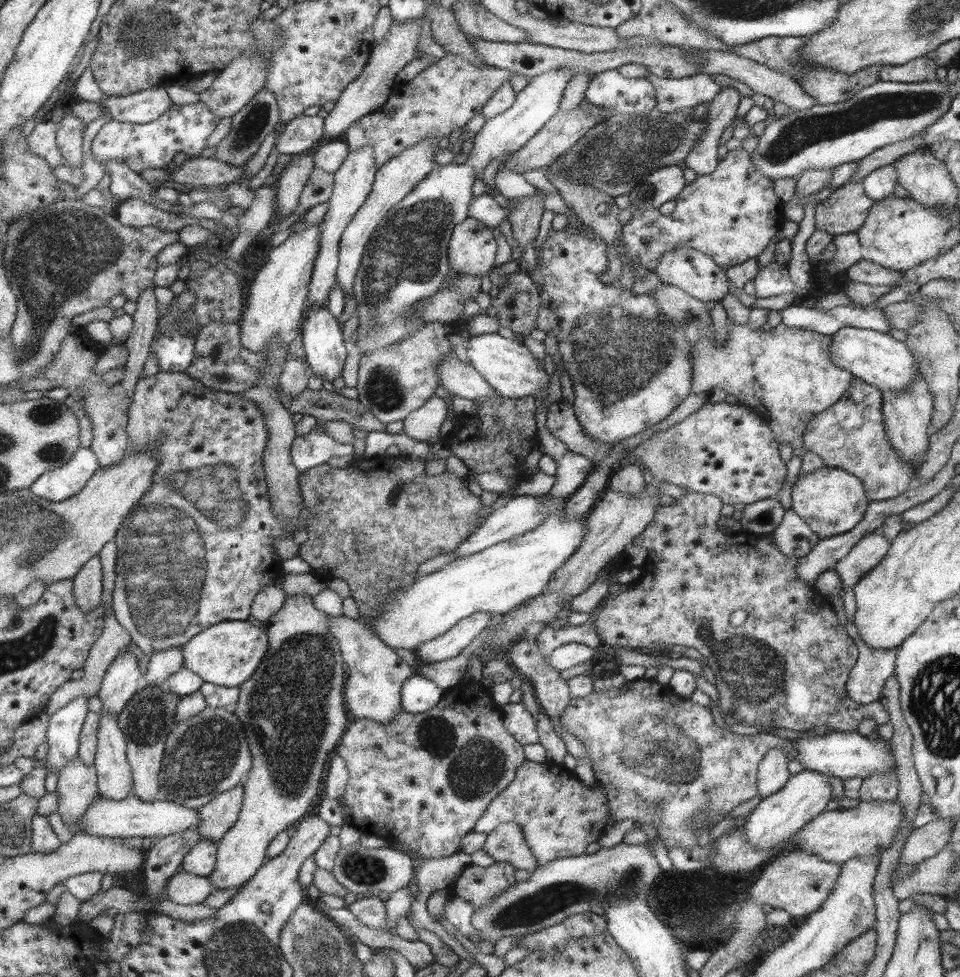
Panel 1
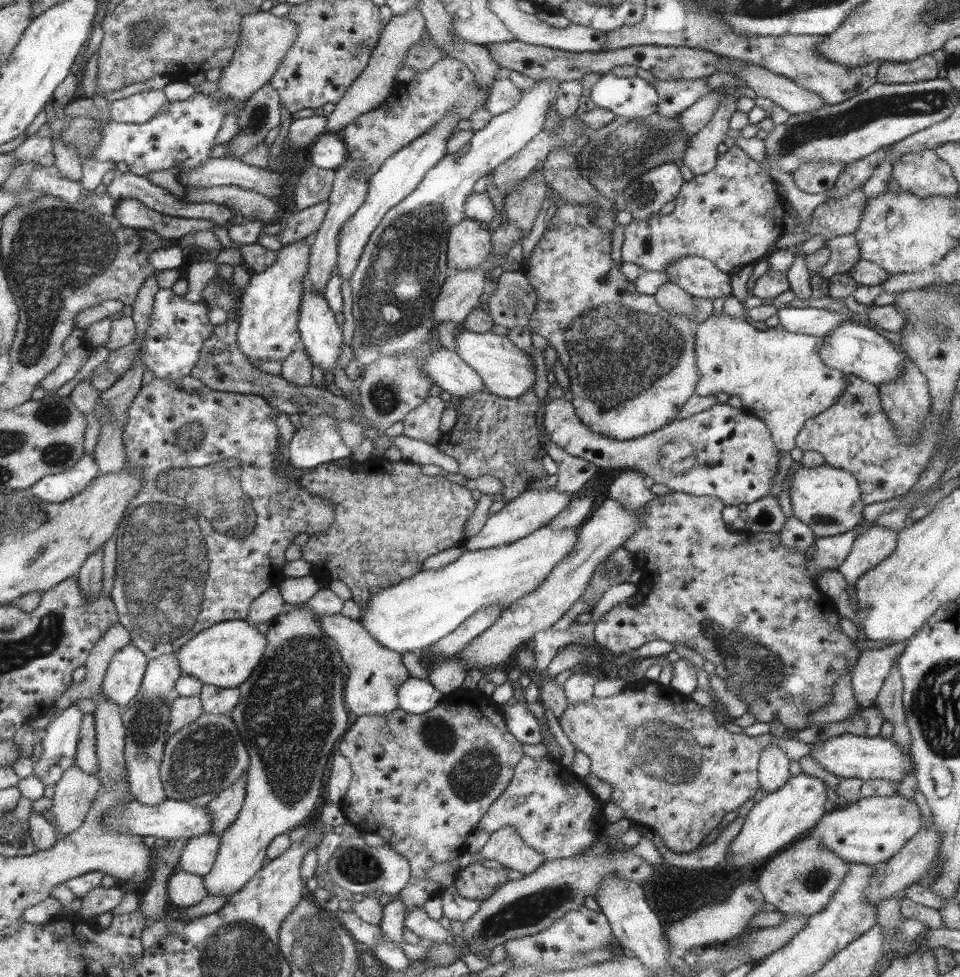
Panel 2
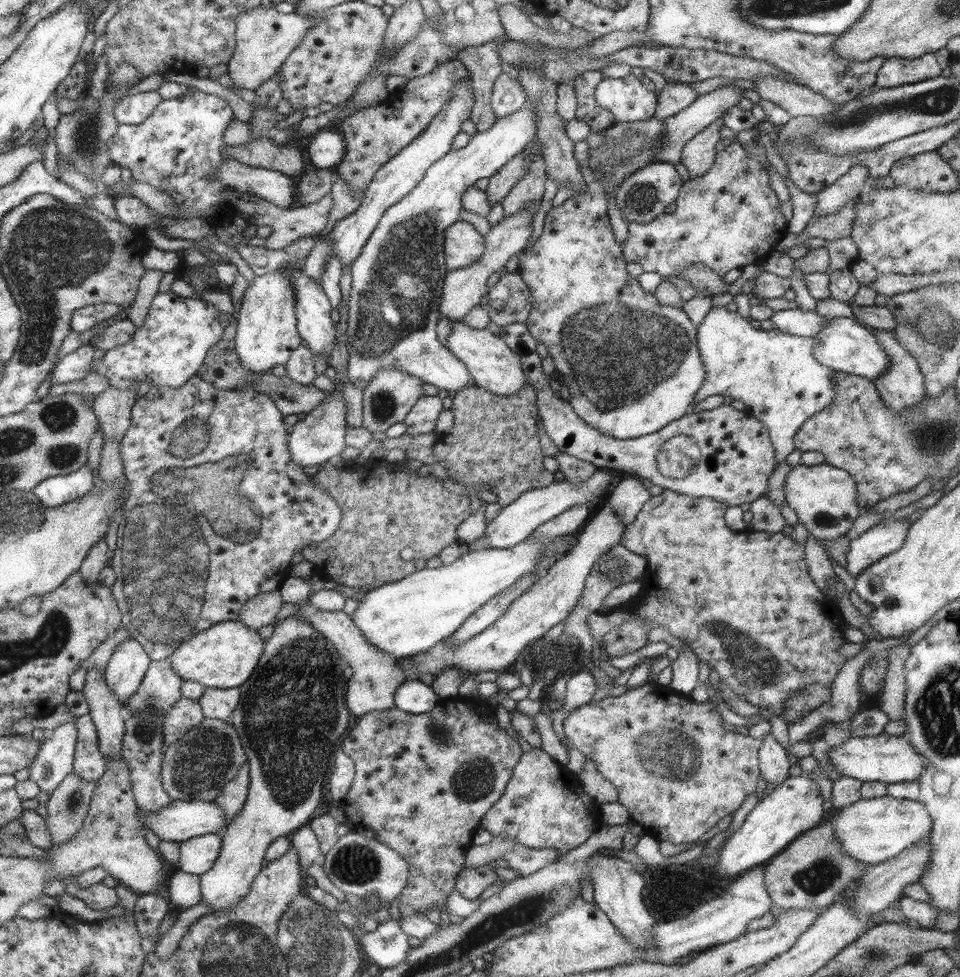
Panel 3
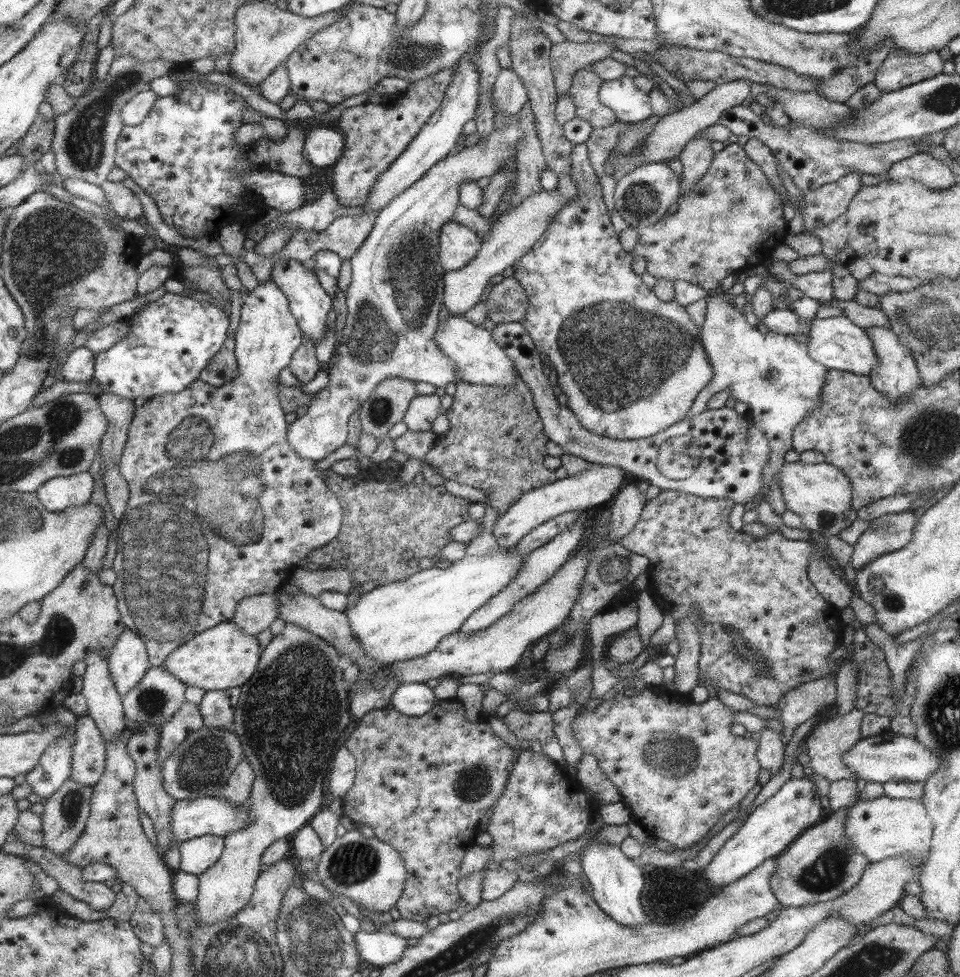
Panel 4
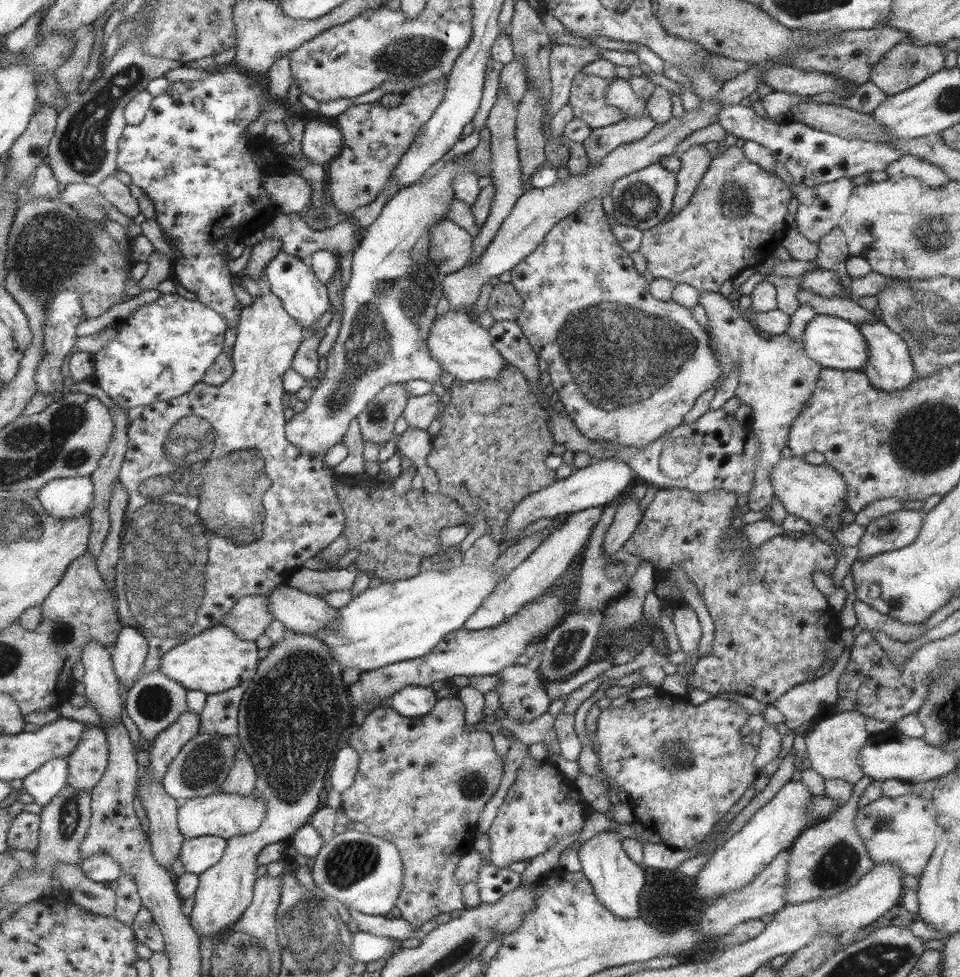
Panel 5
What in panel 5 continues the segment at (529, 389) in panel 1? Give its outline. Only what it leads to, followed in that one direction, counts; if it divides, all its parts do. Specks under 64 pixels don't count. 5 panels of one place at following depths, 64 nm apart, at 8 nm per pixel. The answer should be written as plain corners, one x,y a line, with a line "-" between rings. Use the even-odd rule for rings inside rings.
447,310
433,318
433,324
427,332
427,349
441,369
451,374
454,380
461,382
479,382
479,380
497,380
503,368
503,357
489,338
488,330
473,321
467,314
457,310

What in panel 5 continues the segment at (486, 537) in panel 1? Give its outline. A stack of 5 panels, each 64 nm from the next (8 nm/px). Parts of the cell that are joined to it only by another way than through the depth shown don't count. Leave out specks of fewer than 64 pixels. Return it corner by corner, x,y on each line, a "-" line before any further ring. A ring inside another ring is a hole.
592,461
584,468
576,469
564,480
558,480
554,484
542,488
541,490
524,496
507,517
502,528
502,545
513,541
529,522
540,520
541,518
555,518
558,514
576,513
581,510
604,507
612,500
620,498
633,486
635,475
623,462
618,461

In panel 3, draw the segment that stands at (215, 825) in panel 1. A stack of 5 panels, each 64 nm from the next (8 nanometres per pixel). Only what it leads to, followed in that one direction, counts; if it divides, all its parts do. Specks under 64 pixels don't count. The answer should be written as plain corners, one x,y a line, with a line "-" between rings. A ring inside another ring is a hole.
242,765
237,774
221,789
219,796
215,797
212,802
219,806
225,812
225,818
231,819
244,806
245,797
248,796
249,788
249,768
248,765

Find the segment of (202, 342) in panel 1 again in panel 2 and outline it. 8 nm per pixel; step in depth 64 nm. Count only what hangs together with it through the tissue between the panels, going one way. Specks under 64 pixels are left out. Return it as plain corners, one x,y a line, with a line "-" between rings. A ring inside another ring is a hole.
223,291
223,296
219,296
219,308
227,308
230,302
230,314
227,314
226,321
221,325
213,325
213,331
209,333
209,339
205,339
205,344
201,345
200,360
193,367
191,376
197,378
203,385
215,391
229,391
243,395
257,395
263,398
264,402
271,408
281,411
282,414
299,415
304,414
310,419
318,415
332,415
335,419
349,420
353,418
363,429
368,426
368,421
364,418
362,409
356,404
352,404
345,398
331,394
331,391
315,387
313,385
295,386
285,382
280,375
270,375
261,372
253,364
247,361
247,357
241,353
236,343
236,332
238,320
232,308
236,302
229,295
228,291

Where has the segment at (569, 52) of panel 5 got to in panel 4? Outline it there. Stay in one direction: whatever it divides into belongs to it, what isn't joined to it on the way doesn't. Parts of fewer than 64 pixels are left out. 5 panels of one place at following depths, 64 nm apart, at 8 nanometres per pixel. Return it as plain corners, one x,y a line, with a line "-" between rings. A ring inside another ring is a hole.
613,35
603,37
603,39
599,39
599,41
594,43
576,43
564,40
561,43
551,44
548,62
550,63
550,71
555,87
555,98
561,99
563,95
568,94
571,77
576,71
587,68
591,64
609,57
616,48
615,43
613,43
615,40
619,40
619,37

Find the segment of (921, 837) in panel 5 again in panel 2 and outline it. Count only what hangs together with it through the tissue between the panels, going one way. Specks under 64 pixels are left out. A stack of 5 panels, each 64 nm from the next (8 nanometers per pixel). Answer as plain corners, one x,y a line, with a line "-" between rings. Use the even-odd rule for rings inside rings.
898,794
887,797
869,797
836,807
819,817
813,828
804,835
815,836
829,852
837,858
860,865
877,865
889,860
905,844
913,838
919,829
929,824
923,821
915,802
901,798

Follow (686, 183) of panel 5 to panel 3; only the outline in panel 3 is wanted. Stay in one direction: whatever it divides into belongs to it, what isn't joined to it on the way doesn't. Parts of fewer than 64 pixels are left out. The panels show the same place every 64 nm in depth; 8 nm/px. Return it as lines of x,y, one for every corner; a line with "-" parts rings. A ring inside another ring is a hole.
727,110
685,143
680,163
687,169
689,179
703,175
711,168
716,154
714,146
719,142
719,128
726,124
726,115

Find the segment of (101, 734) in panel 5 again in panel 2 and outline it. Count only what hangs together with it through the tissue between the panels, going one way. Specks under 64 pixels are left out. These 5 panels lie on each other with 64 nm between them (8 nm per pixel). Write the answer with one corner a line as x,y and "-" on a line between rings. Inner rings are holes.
87,713
81,724
80,740
76,764
87,774
99,774
99,756
97,756
98,732
94,713

